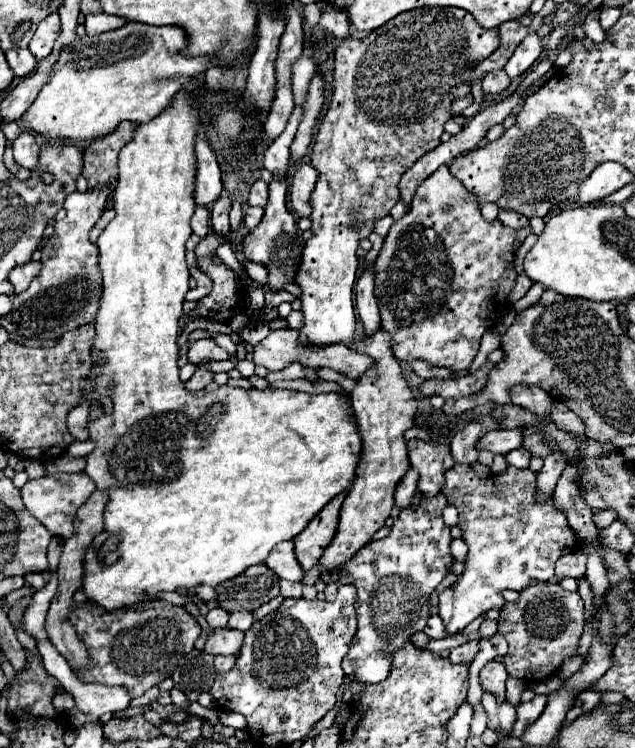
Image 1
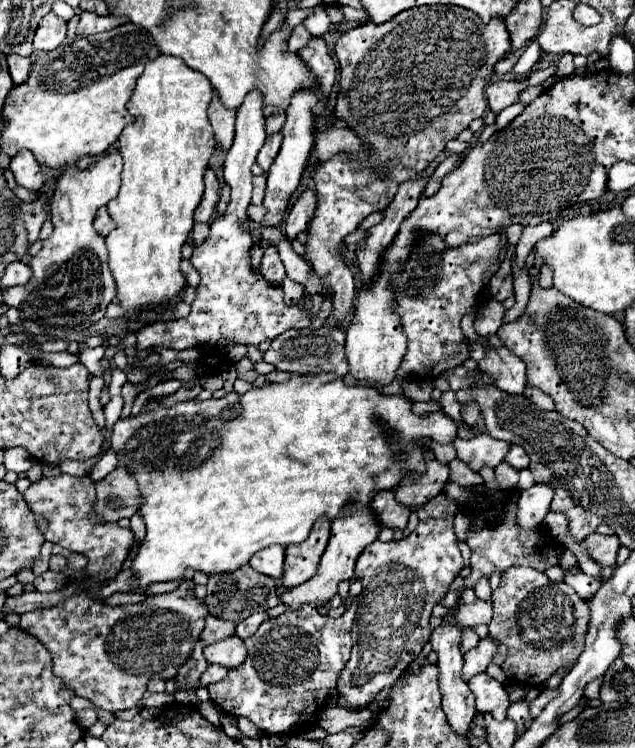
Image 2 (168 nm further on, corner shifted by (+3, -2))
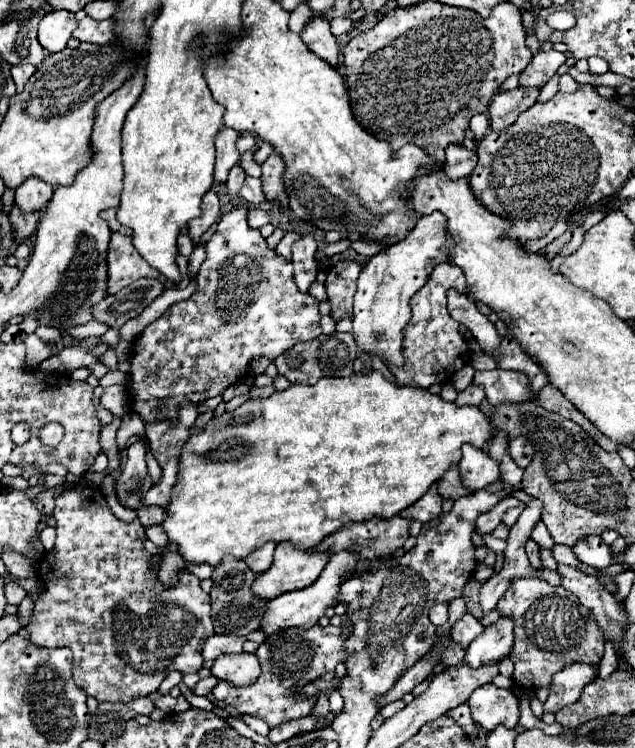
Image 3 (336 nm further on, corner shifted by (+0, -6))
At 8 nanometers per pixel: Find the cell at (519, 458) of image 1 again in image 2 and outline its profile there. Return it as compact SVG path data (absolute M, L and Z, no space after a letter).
M512 444L512 448L510 448L510 452L508 452L508 456L504 458L510 466L514 466L516 470L520 470L520 468L526 468L528 466L528 454L524 452L524 448L522 446L514 446Z

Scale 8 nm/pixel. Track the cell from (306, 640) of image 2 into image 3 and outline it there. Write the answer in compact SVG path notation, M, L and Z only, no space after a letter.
M313 626L313 628L287 628L283 632L277 632L269 636L257 650L257 658L261 662L261 676L255 684L247 688L237 688L225 680L219 680L213 688L213 696L217 700L225 700L231 704L239 714L249 714L265 720L269 728L275 728L283 722L309 716L315 700L303 698L295 700L295 694L307 686L309 682L315 682L321 674L335 670L339 662L345 662L345 650L343 642L347 640L349 630L339 626Z

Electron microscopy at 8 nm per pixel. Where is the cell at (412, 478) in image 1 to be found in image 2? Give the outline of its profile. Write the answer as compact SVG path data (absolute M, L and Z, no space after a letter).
M394 488L392 490L380 490L374 500L372 500L372 510L376 514L376 518L382 522L382 526L388 528L400 528L404 530L408 524L408 516L410 516L410 508L406 504L400 504L394 496Z

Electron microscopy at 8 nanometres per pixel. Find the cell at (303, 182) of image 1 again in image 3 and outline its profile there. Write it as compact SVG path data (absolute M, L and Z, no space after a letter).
M303 236L299 242L293 244L293 266L295 266L295 284L299 288L299 292L307 292L309 286L315 282L317 278L317 260L315 260L315 252L317 252L317 242L313 236Z

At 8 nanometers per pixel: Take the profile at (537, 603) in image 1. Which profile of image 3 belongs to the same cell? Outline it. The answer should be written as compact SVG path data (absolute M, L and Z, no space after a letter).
M537 578L513 580L511 586L507 588L507 592L503 594L503 598L499 600L497 612L501 616L511 616L515 622L515 644L511 648L509 658L515 664L513 682L517 686L529 684L529 686L521 686L525 690L537 690L541 686L549 686L553 674L573 662L597 666L603 658L603 642L605 640L603 640L603 632L599 632L599 624L597 624L595 616L591 616L591 612L587 612L587 608L583 608L579 598L573 596L571 592L567 592L563 586L551 586Z

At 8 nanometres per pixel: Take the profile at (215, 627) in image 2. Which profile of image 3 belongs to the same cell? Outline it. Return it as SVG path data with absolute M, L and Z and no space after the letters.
M211 636L203 644L203 658L217 660L221 654L239 654L243 652L243 638L239 636Z

